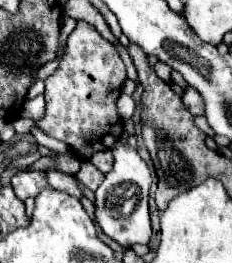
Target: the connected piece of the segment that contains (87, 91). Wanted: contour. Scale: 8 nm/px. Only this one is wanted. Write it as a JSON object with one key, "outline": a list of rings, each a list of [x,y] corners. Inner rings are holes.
{"outline":[[[77,22],[77,28],[69,34],[65,54],[59,62],[59,68],[45,80],[45,114],[37,122],[37,126],[51,138],[57,138],[65,142],[79,160],[89,160],[93,152],[103,152],[109,150],[123,134],[123,120],[117,112],[117,98],[121,94],[123,82],[127,80],[125,64],[115,50],[113,44],[101,40],[101,34],[87,22]]]}

